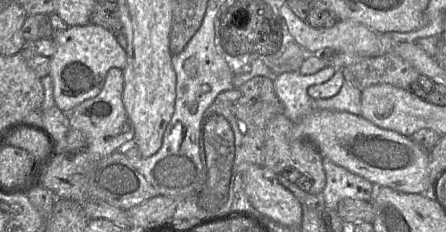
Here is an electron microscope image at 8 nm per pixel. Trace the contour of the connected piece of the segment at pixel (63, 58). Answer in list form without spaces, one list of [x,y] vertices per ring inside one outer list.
[[[92,23],[70,26],[66,30],[54,32],[52,39],[55,54],[50,57],[49,74],[53,79],[55,105],[66,114],[83,101],[94,98],[101,92],[111,68],[124,70],[127,65],[126,51],[115,36],[101,26]]]

